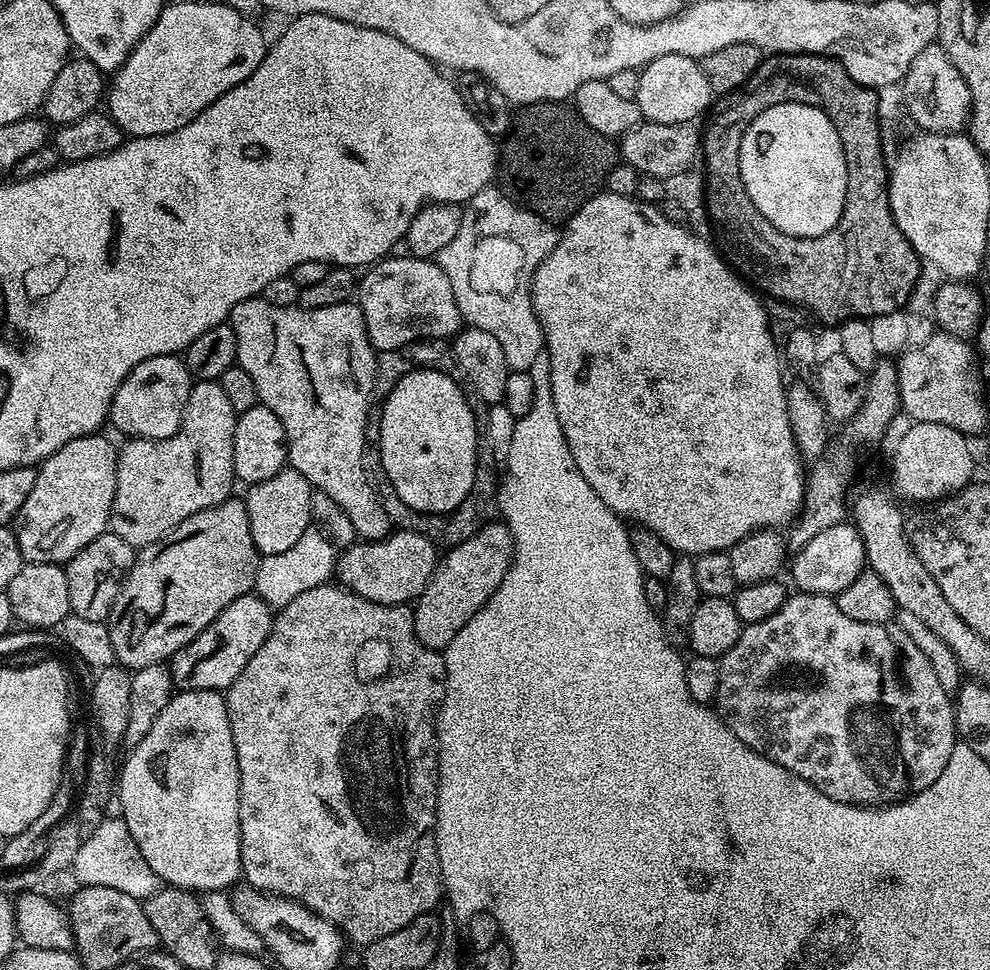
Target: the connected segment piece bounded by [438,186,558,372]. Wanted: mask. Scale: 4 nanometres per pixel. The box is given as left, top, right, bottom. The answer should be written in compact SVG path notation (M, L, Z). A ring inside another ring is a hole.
M499 187L483 188L474 198L463 205L464 217L458 234L442 250L438 263L446 278L450 278L450 287L454 289L454 302L458 302L461 317L471 327L487 330L498 338L502 350L506 350L506 362L514 372L526 372L537 367L542 353L545 351L544 331L532 309L532 275L536 268L554 250L558 239L558 232L549 221L535 216L530 210L521 208L511 198L504 195Z

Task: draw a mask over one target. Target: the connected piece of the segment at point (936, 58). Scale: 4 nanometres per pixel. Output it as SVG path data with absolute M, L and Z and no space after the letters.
M939 43L926 46L911 62L902 81L904 106L907 119L917 124L917 129L925 132L959 132L968 127L968 117L972 115L972 95L966 78L958 74L958 66L950 62L946 50Z

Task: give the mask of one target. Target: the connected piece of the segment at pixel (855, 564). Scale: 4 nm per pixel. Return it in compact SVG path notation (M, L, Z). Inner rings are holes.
M843 522L827 527L822 534L815 535L806 546L797 550L790 560L790 572L792 568L792 580L799 591L834 598L846 590L846 586L850 586L858 574L865 572L867 563L866 548L860 531L856 529L855 523Z

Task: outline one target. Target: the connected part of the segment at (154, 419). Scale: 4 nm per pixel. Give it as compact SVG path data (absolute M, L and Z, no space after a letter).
M179 355L146 358L141 364L134 366L134 370L130 370L130 374L126 374L126 378L118 386L108 411L108 420L124 438L170 438L180 428L193 383L194 378L188 373L188 367Z

